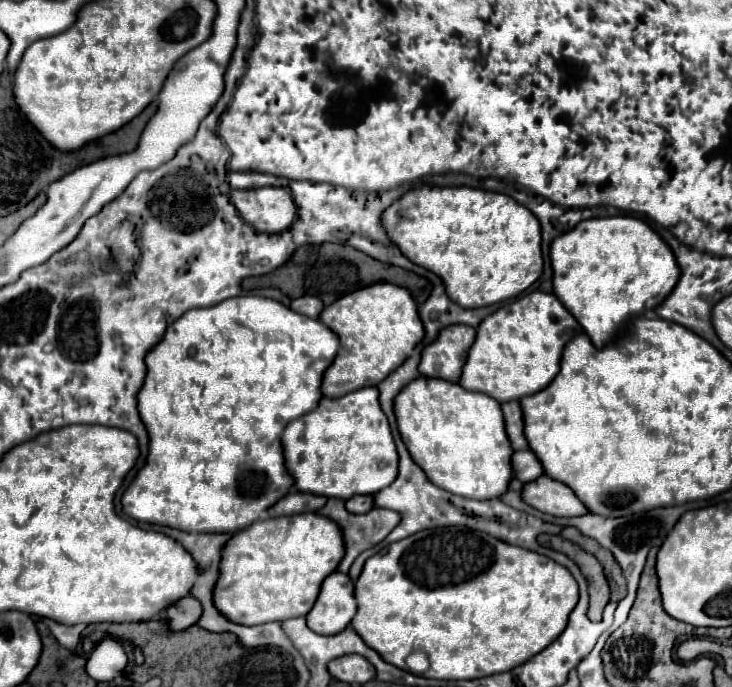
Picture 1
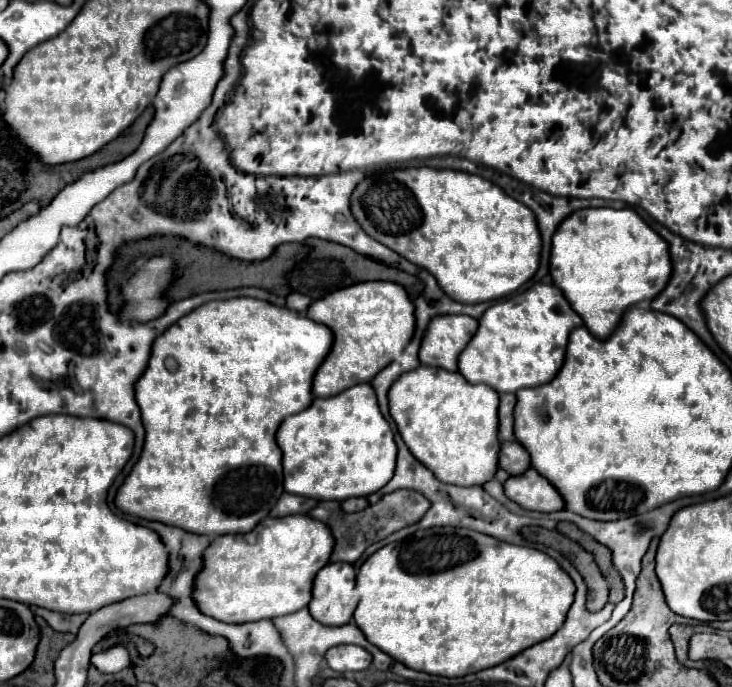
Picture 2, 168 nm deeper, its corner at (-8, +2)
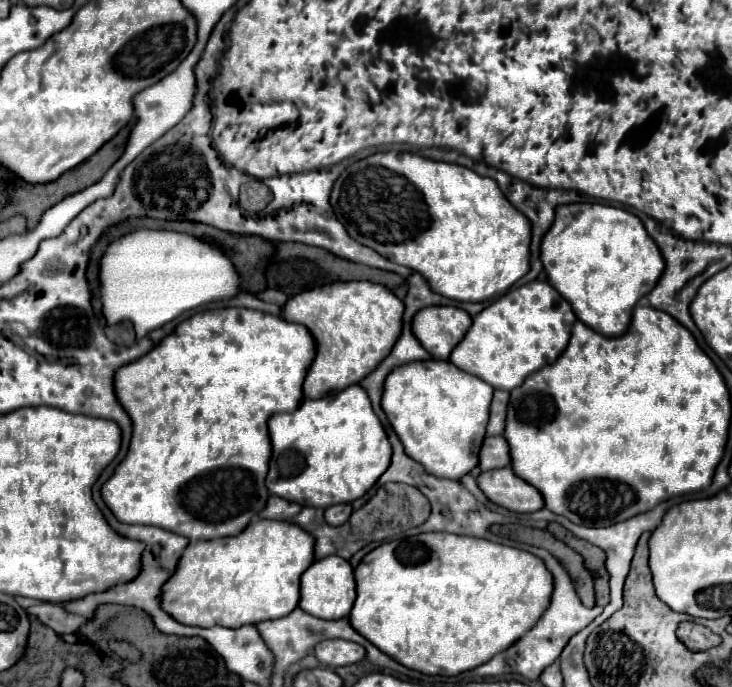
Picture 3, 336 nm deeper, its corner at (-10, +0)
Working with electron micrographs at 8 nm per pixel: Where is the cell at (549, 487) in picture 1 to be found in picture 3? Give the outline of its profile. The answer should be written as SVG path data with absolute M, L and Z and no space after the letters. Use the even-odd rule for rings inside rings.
M512 467L486 471L478 477L480 489L500 507L516 513L534 513L544 507L544 497L536 487L520 479Z

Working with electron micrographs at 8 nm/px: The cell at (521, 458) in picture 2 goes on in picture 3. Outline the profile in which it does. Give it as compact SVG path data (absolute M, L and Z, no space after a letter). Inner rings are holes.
M486 437L482 451L480 451L480 469L492 471L492 469L504 469L512 463L510 447L504 437Z

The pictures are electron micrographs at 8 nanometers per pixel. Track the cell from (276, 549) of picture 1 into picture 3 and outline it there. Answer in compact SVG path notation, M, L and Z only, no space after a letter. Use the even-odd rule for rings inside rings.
M262 519L248 525L240 535L190 543L180 559L176 577L164 585L162 609L180 623L198 627L242 627L266 619L280 619L298 607L300 577L312 563L312 537L308 533L296 529L292 521Z

